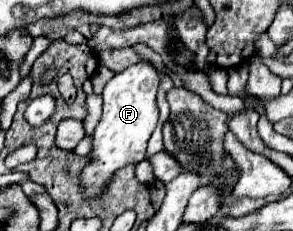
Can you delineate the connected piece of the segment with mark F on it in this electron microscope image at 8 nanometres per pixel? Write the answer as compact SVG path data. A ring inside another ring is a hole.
M149 61L127 67L107 81L103 89L103 117L93 131L93 151L89 153L89 165L81 173L81 185L85 187L87 197L97 197L117 169L145 159L147 141L159 119L159 83L161 73Z

